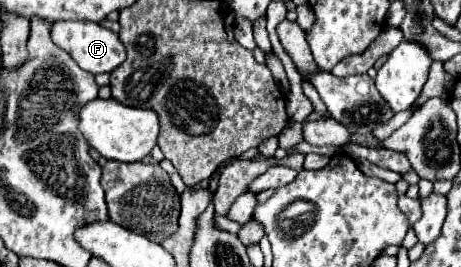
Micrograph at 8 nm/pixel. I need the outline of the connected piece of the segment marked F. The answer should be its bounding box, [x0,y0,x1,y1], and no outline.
[51,21,125,75]

